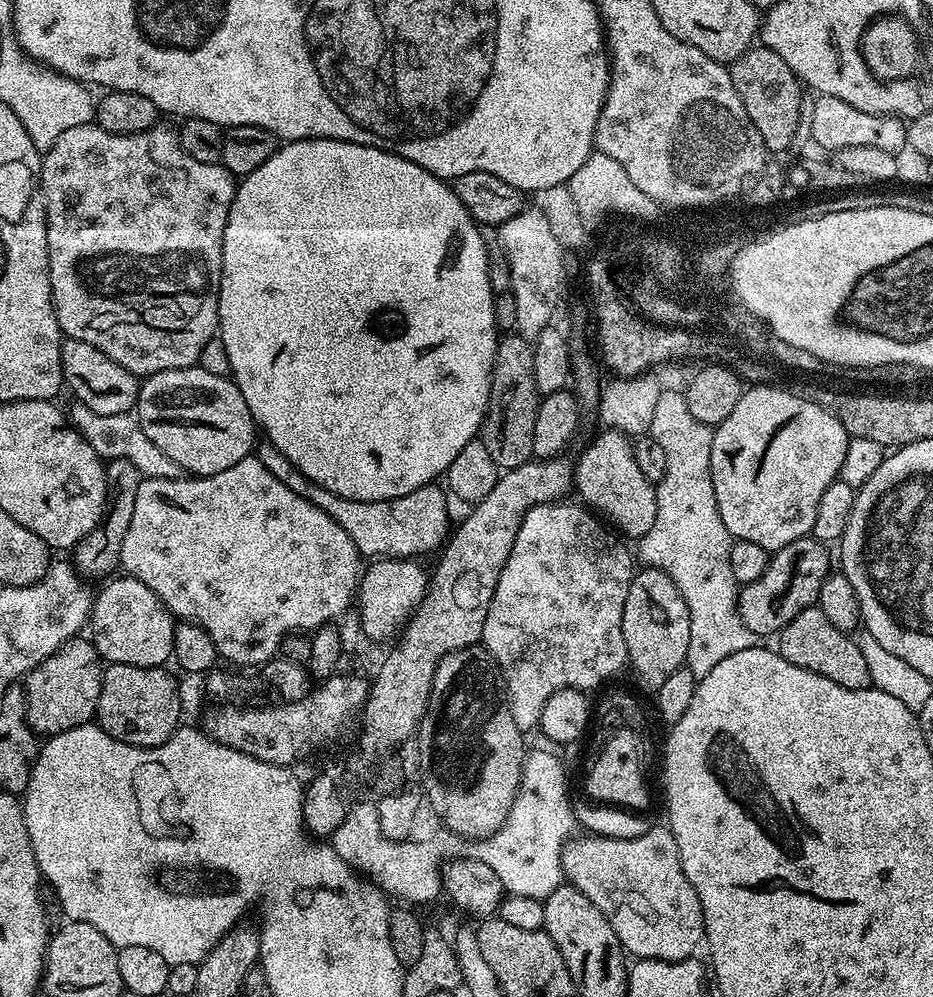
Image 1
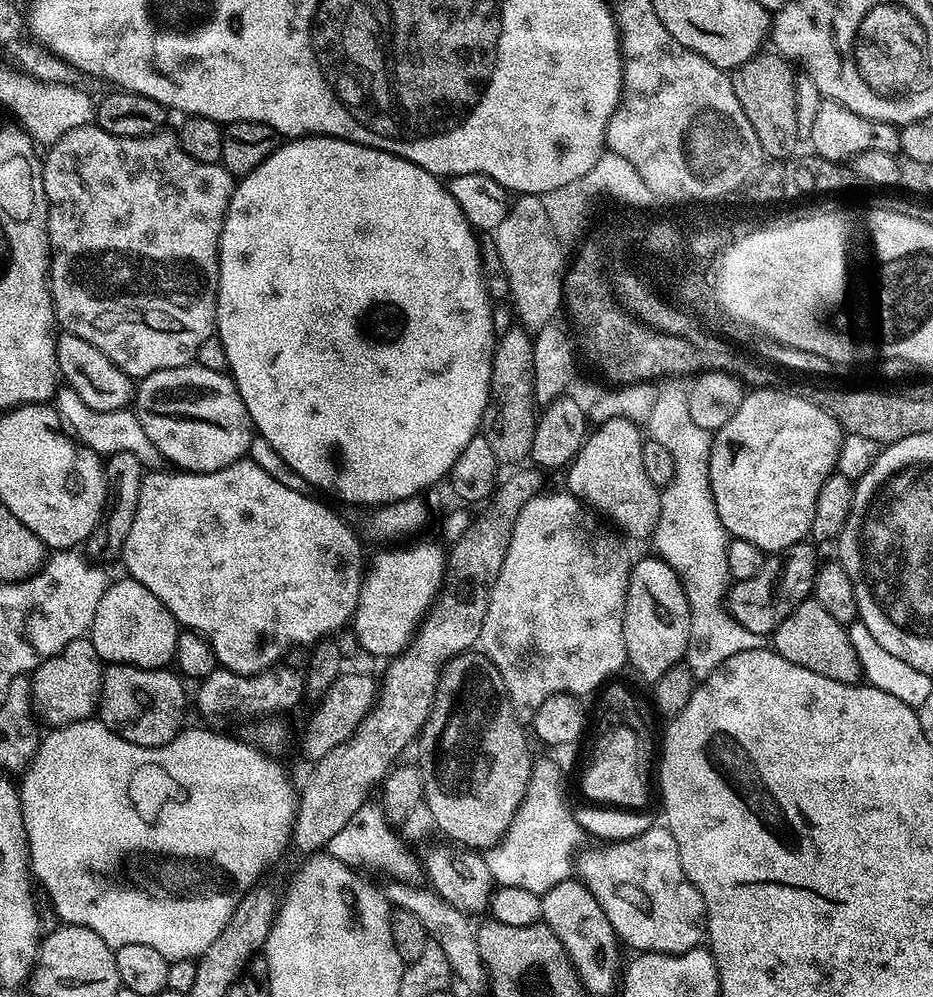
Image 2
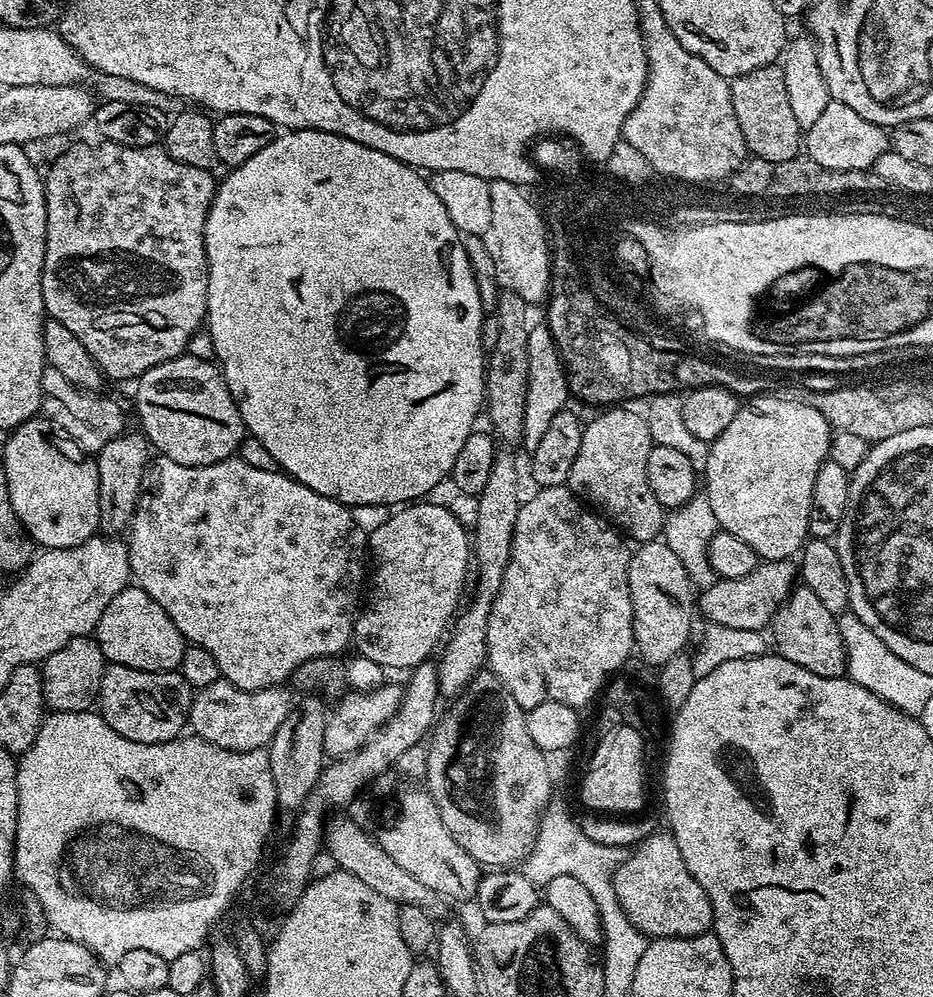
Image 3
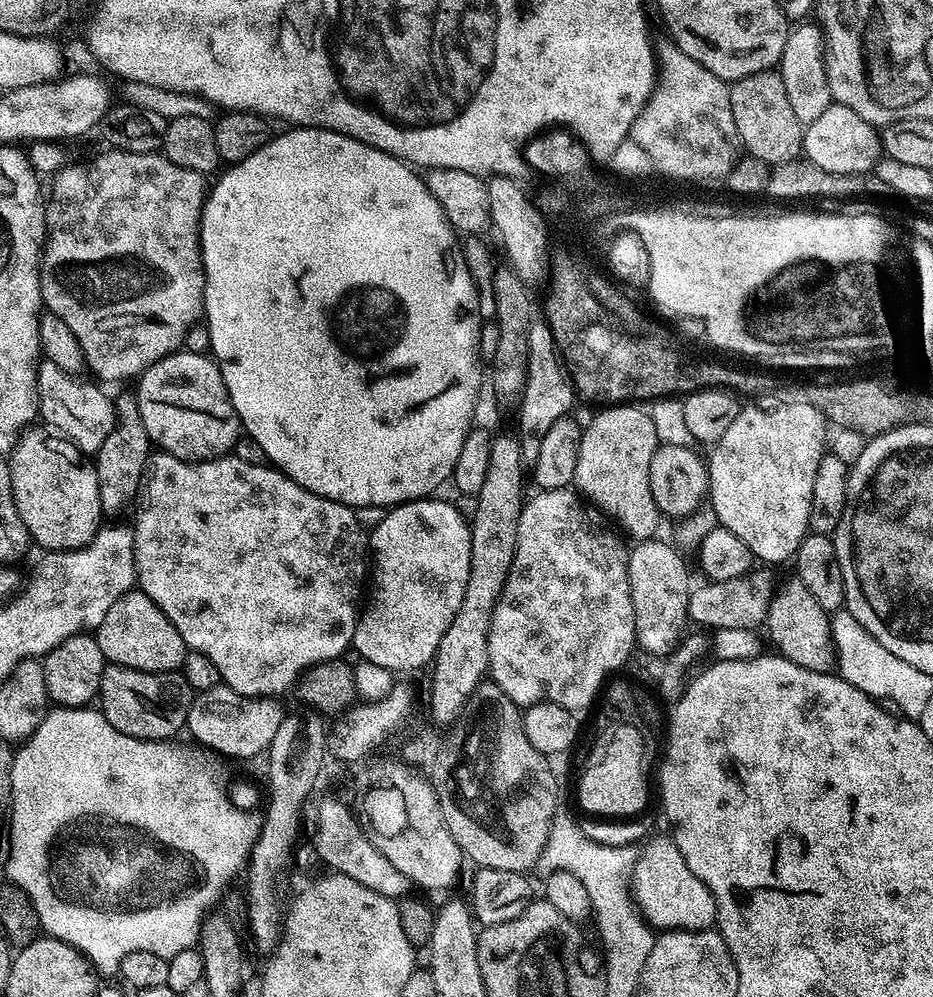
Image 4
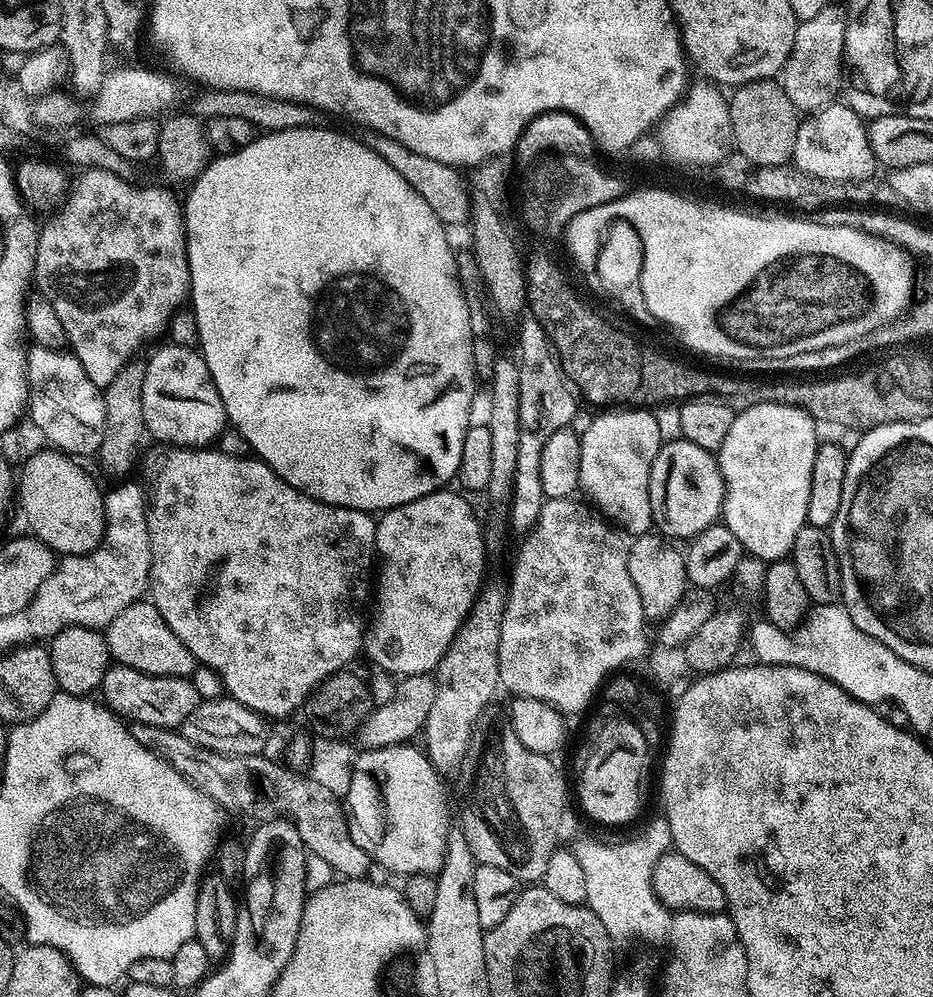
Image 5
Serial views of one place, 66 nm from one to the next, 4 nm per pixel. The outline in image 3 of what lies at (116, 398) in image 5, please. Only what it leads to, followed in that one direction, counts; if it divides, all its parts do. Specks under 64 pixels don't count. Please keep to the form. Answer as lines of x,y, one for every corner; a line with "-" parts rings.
131,430
121,432
110,442
106,442
106,446
102,446
102,450
94,456
100,487
99,531
113,538
119,537
131,525
132,515
136,512
136,504
140,501
140,487
144,471
150,463
148,438
139,431
136,432
131,432

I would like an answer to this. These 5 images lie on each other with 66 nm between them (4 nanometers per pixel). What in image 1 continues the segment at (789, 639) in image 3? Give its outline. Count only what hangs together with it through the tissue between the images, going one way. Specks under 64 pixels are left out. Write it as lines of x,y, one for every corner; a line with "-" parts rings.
818,606
803,608
798,618
778,633
778,640
780,656
786,658
786,662
794,662
794,666
802,666
802,670
822,674
822,678
830,678
830,682
838,682
838,686
846,686
846,690
873,687
870,666
866,666
866,658
862,658
859,643
849,633
838,630

